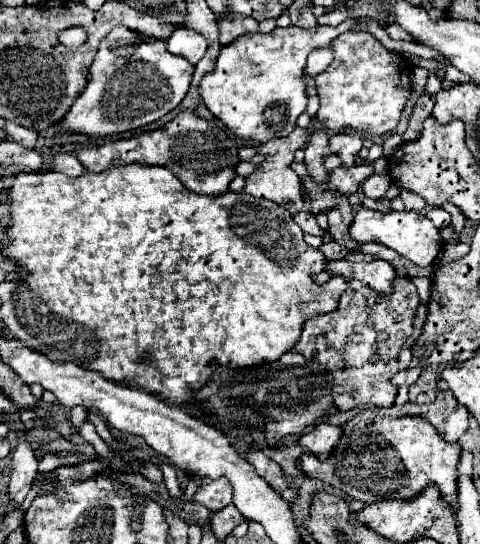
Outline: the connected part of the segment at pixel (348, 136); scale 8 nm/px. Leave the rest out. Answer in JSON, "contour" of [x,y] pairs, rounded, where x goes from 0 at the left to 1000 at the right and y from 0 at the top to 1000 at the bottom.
{"contour":[[[710,244],[685,256],[685,274],[710,292],[715,307],[731,307],[744,296],[744,281],[756,270],[756,256],[744,244]]]}

